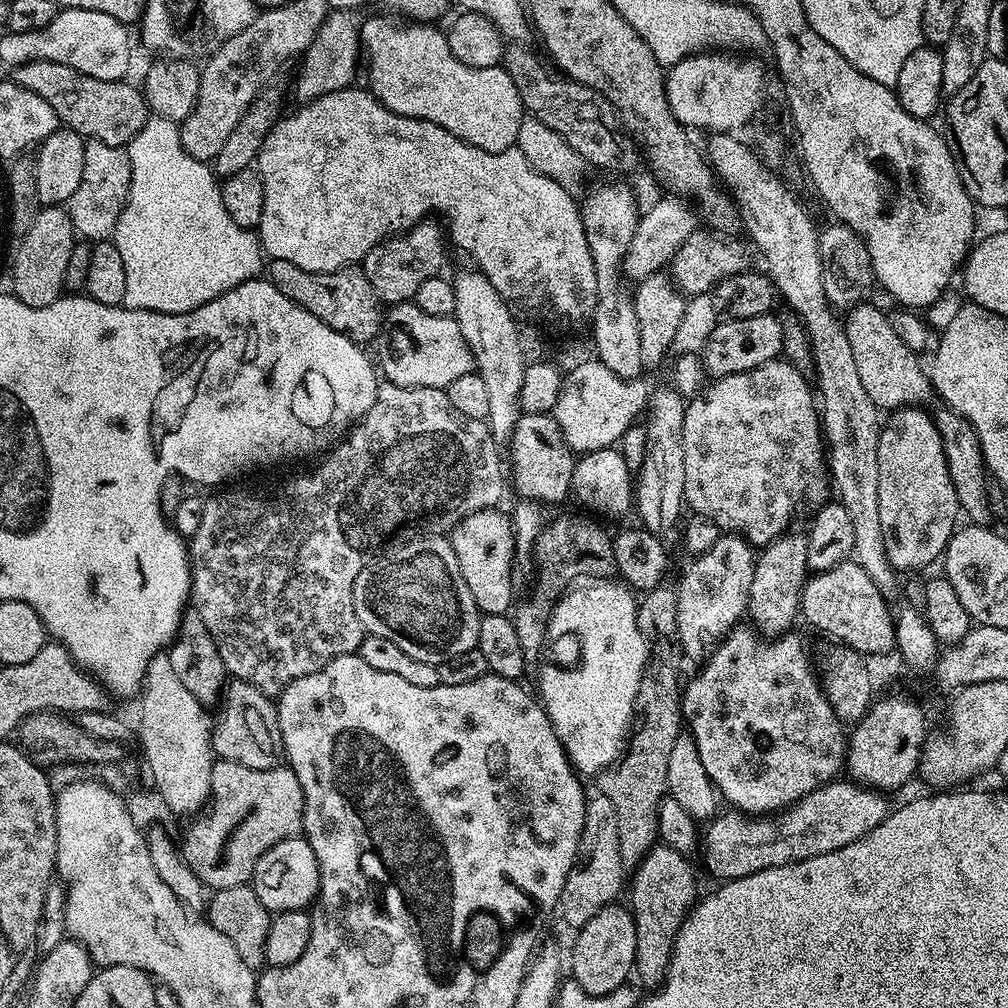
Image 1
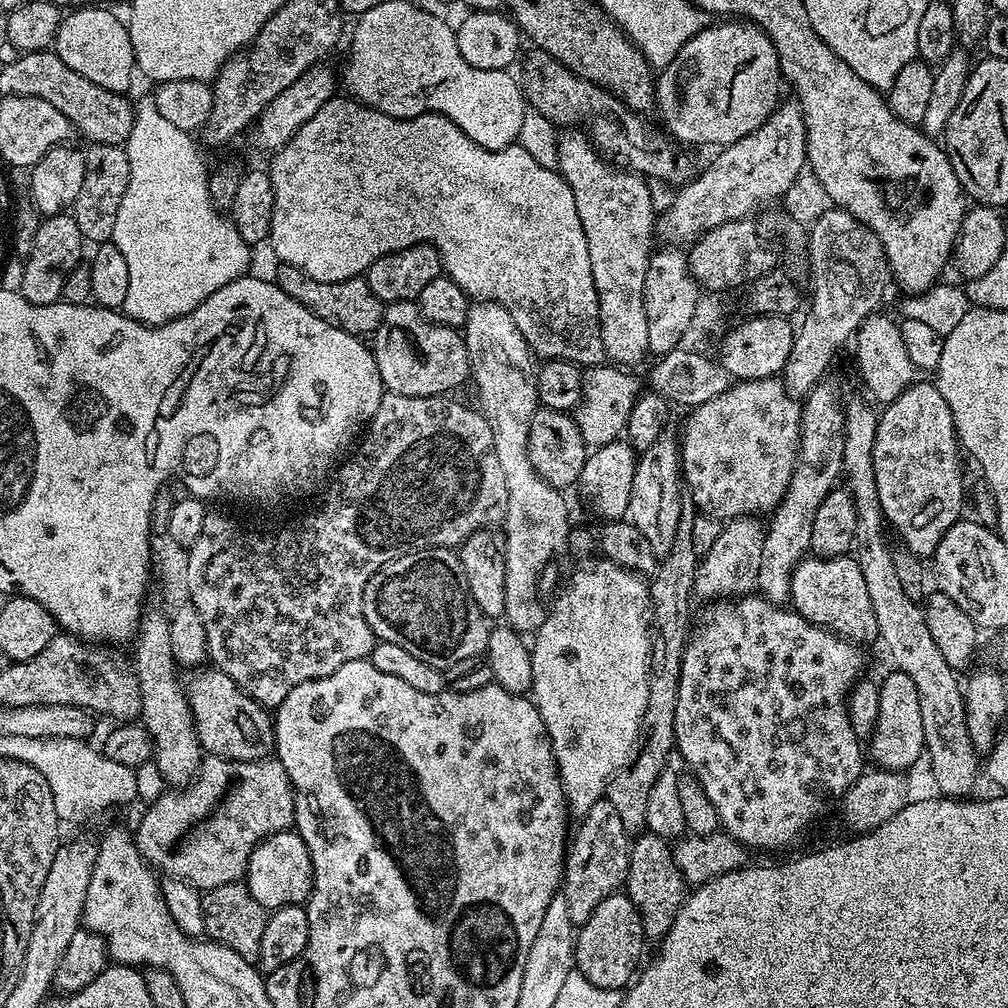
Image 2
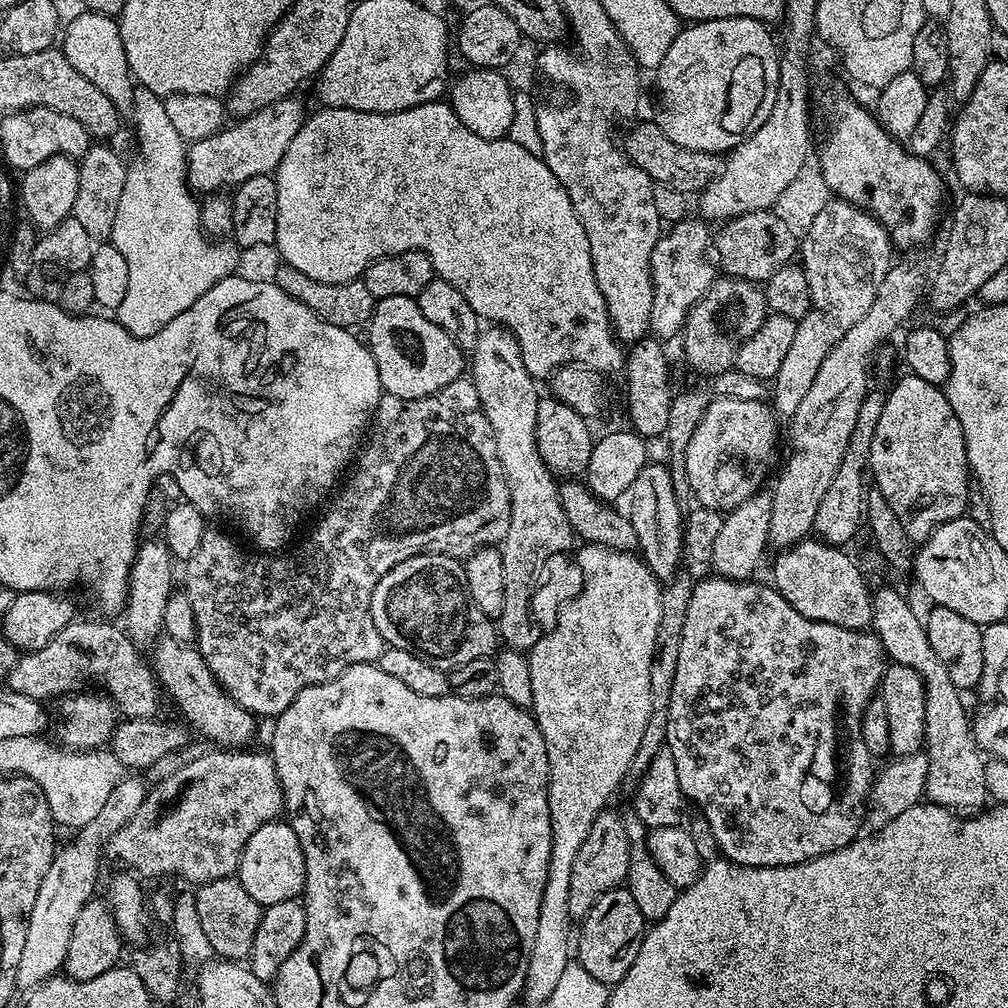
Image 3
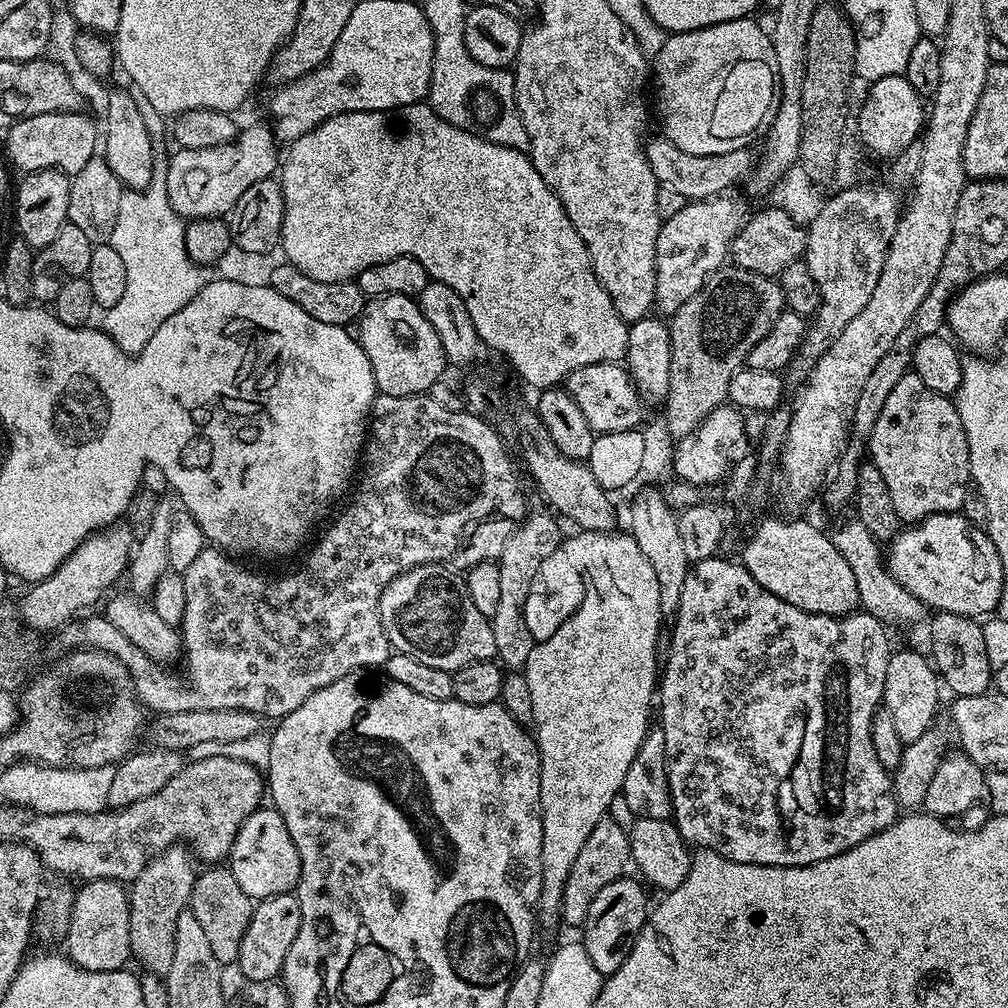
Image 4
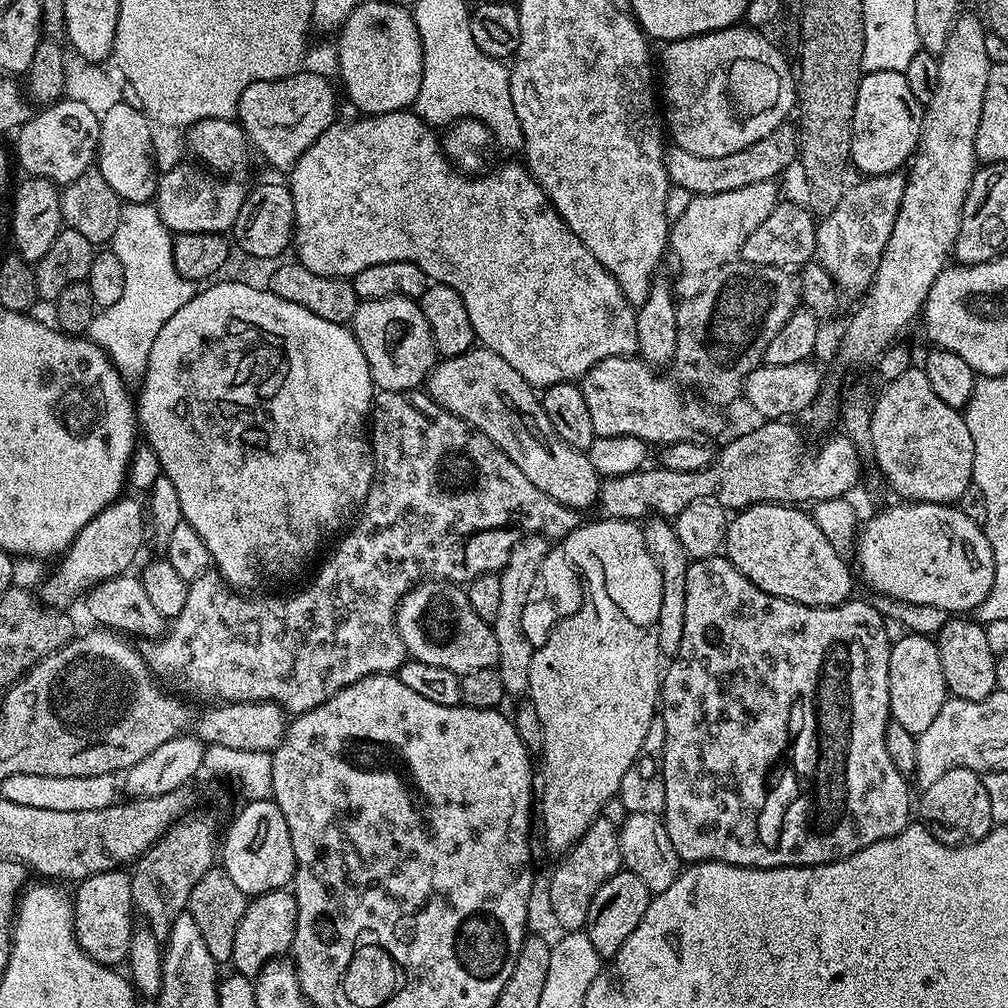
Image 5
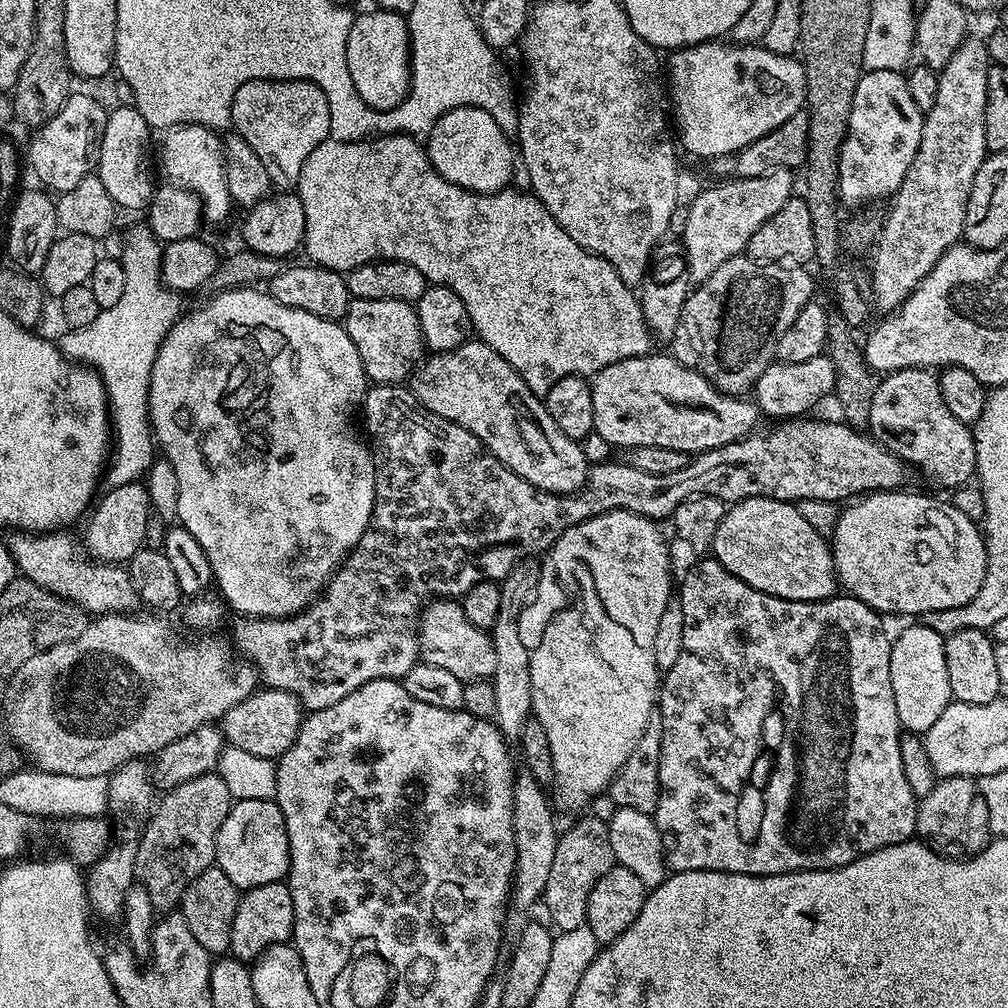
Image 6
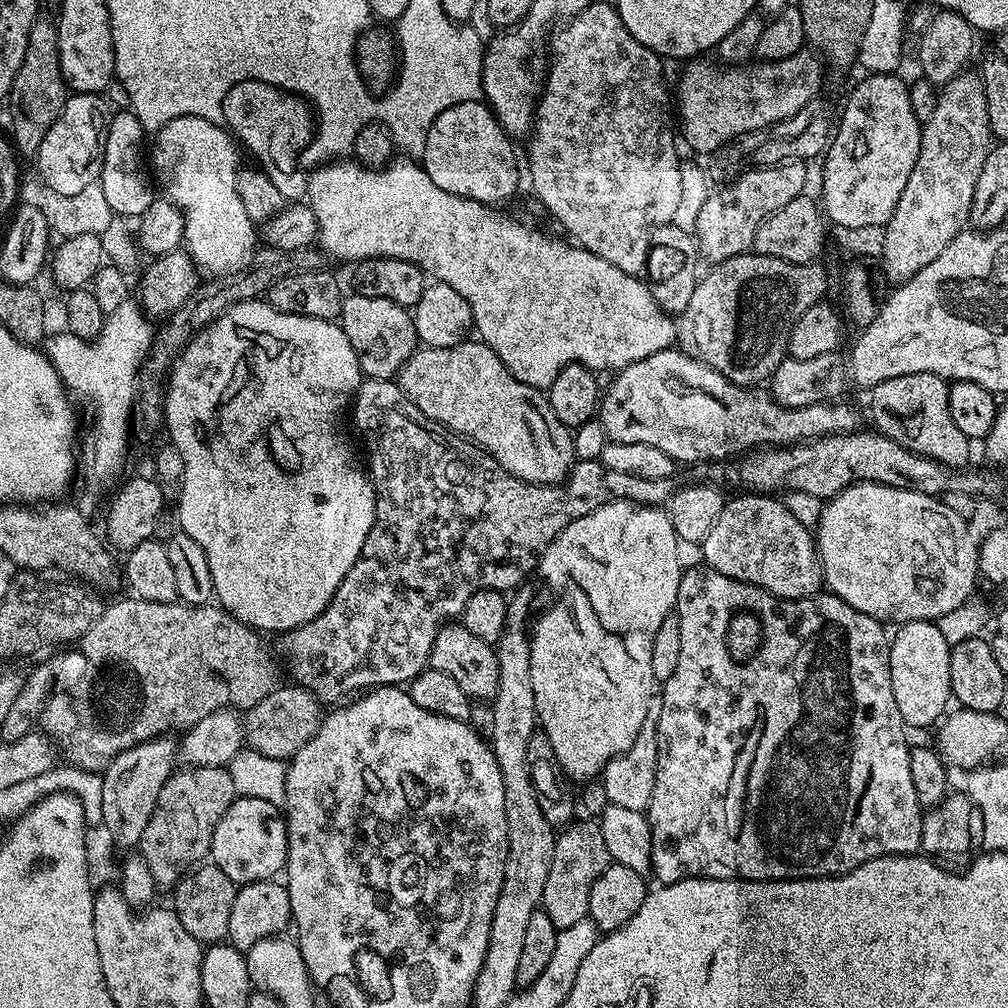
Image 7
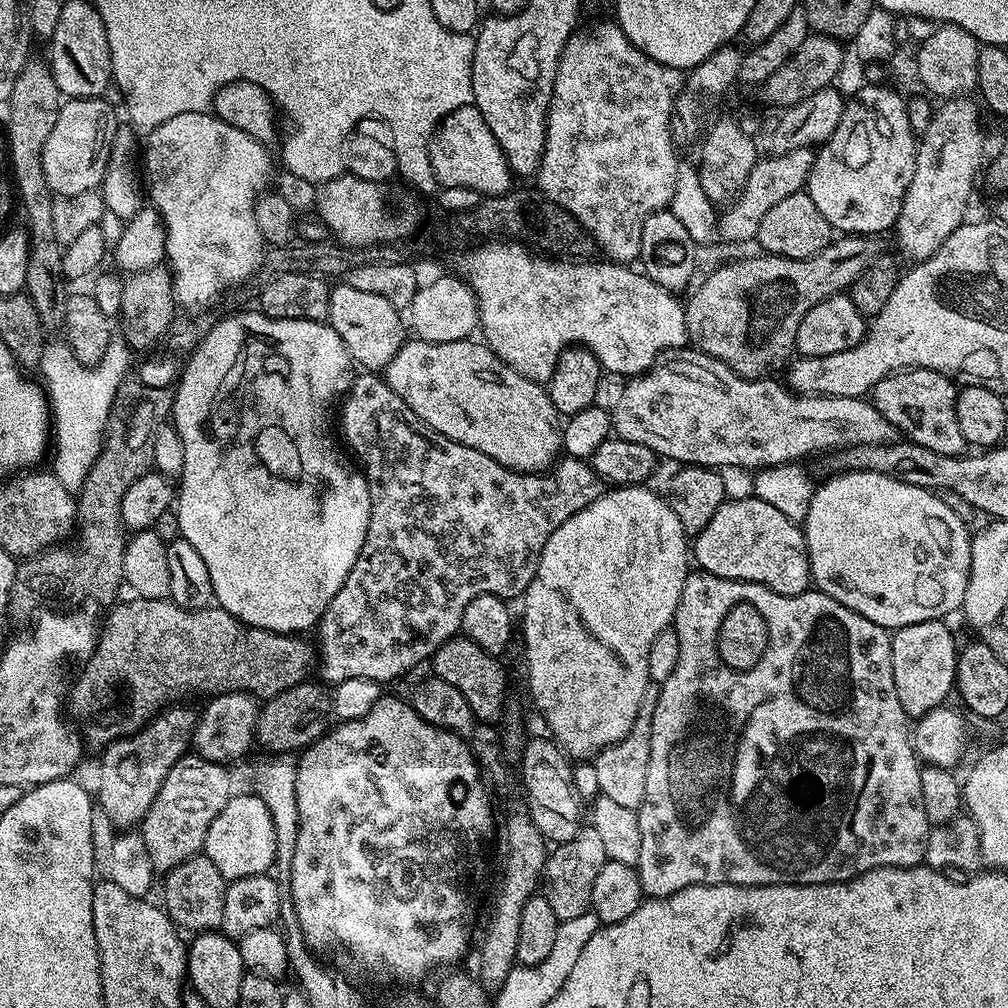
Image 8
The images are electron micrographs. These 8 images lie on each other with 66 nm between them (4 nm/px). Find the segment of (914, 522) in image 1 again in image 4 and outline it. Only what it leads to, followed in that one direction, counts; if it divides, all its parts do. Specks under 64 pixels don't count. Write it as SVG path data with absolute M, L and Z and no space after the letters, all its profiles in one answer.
M908 371L898 381L898 386L890 390L882 406L882 414L878 414L874 422L866 452L882 474L901 521L919 522L934 514L959 513L963 509L964 499L970 490L970 446L966 442L966 430L962 430L962 418L958 418L955 403L949 397L930 390L916 372Z

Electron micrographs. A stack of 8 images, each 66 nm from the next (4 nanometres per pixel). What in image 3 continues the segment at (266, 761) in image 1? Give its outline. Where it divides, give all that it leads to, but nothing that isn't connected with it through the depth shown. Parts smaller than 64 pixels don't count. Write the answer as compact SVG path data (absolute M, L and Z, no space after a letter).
M164 634L156 641L151 652L150 664L154 669L159 687L167 695L168 692L172 695L173 702L180 707L181 714L185 716L183 719L193 729L196 727L201 732L197 733L205 741L213 740L216 743L213 745L224 750L240 750L251 745L248 743L254 740L258 732L257 717L249 714L242 706L238 706L238 702L234 702L234 698L224 693L224 688L216 681L210 668L200 657L199 647Z

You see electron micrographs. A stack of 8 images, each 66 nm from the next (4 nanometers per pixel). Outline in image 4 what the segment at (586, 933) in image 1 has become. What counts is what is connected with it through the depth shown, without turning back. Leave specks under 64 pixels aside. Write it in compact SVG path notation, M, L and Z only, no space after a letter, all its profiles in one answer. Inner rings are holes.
M621 878L610 882L598 893L598 898L590 902L590 914L586 914L586 922L582 925L582 943L586 954L590 954L590 962L594 962L594 970L607 978L626 962L628 951L636 940L636 935L642 930L642 926L648 921L650 903L644 893L645 885L639 879L628 880ZM640 884L641 885L640 885ZM644 887L644 888L643 888Z

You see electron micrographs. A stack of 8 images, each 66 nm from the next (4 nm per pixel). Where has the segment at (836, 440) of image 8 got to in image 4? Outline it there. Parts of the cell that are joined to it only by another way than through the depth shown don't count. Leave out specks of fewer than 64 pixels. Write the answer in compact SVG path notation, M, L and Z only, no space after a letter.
M598 362L594 366L578 366L578 370L569 374L566 387L570 398L574 398L582 414L586 414L586 422L590 422L593 433L630 431L641 427L645 405L623 363Z

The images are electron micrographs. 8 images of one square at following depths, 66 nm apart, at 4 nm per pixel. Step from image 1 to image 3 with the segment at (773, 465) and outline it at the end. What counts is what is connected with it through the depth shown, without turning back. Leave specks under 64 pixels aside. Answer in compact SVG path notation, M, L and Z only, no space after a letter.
M716 396L709 399L708 409L694 430L694 438L686 446L686 478L696 495L697 505L709 508L721 514L733 512L746 498L761 491L764 475L768 472L768 463L772 460L772 451L776 448L776 423L778 417L764 400L747 400Z

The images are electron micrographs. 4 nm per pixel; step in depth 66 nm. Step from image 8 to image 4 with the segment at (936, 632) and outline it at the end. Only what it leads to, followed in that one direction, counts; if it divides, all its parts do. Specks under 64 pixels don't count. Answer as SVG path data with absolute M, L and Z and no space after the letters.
M893 651L886 666L886 686L882 706L890 710L890 718L894 718L894 726L898 729L898 738L904 745L922 738L932 727L932 719L936 716L936 707L940 704L942 681L927 655L918 652Z

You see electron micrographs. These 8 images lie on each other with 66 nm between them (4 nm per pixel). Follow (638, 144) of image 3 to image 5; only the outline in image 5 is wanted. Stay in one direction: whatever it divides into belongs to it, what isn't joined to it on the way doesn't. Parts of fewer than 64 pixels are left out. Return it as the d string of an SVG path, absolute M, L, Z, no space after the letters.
M785 122L777 126L768 137L725 157L699 157L675 146L667 149L664 165L673 185L688 190L692 196L726 194L726 190L742 190L742 186L754 186L754 182L766 182L783 177L786 166L794 162L798 149L798 128Z

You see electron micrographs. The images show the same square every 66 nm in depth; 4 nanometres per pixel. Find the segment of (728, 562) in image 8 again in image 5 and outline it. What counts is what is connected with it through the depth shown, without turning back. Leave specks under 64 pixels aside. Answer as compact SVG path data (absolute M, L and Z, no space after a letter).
M774 503L739 509L729 519L722 552L754 586L778 598L815 608L833 608L853 595L853 569L850 564L848 569L847 559L830 546L826 534L800 506Z

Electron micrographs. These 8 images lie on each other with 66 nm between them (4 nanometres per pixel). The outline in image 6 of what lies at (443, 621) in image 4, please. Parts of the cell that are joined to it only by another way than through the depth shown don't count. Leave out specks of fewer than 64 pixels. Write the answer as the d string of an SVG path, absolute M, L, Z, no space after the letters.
M437 598L431 601L421 611L418 635L419 659L430 666L442 666L442 670L450 670L450 674L459 680L489 679L498 666L491 635L466 618L463 603L459 599Z

